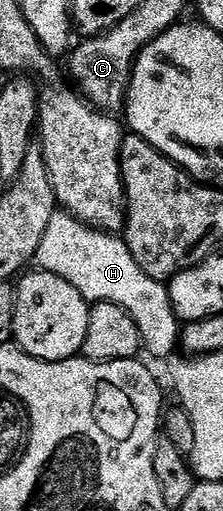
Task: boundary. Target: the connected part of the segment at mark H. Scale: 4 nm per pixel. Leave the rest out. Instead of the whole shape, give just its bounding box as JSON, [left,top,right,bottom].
[34,209,183,359]

